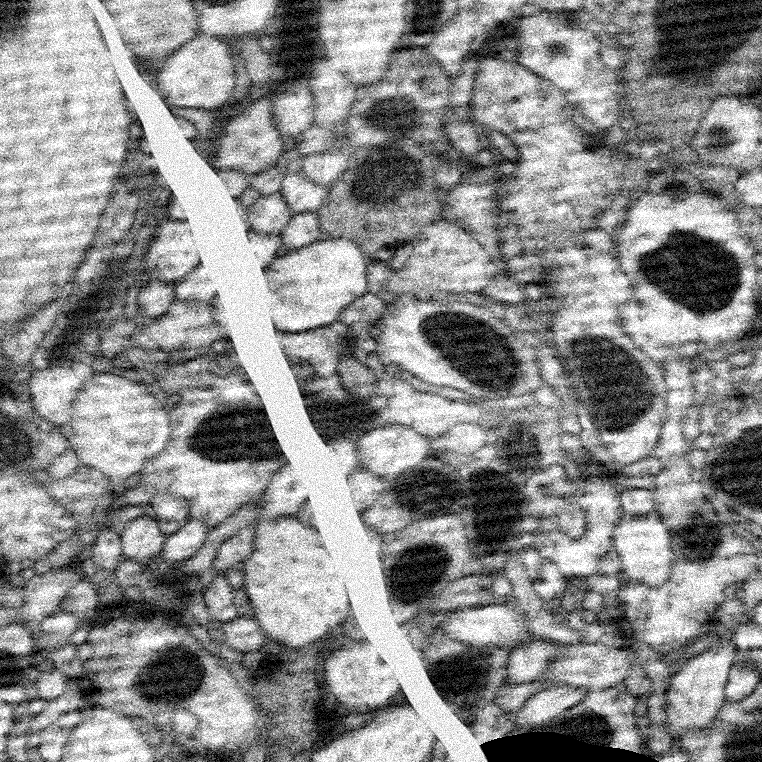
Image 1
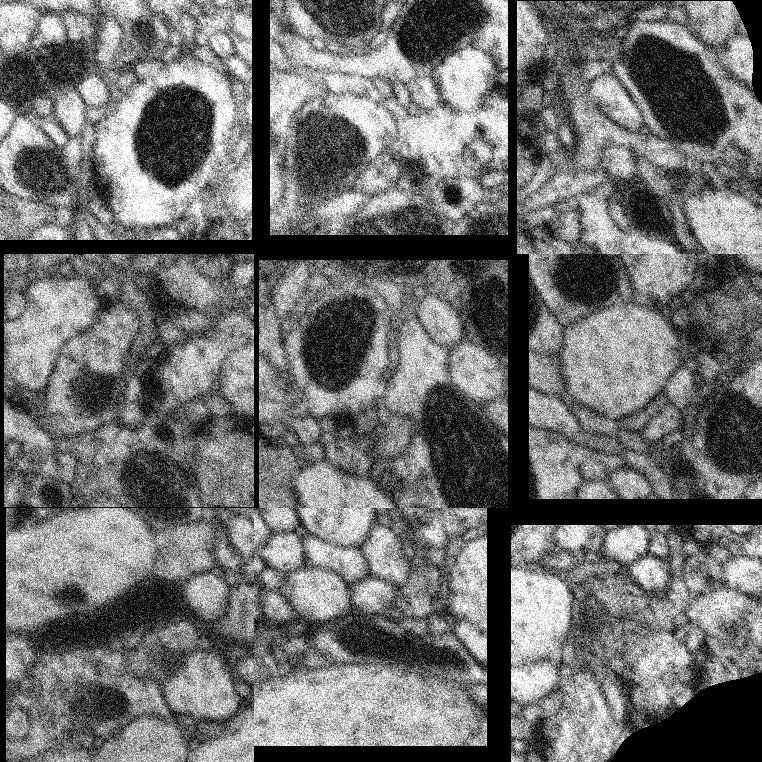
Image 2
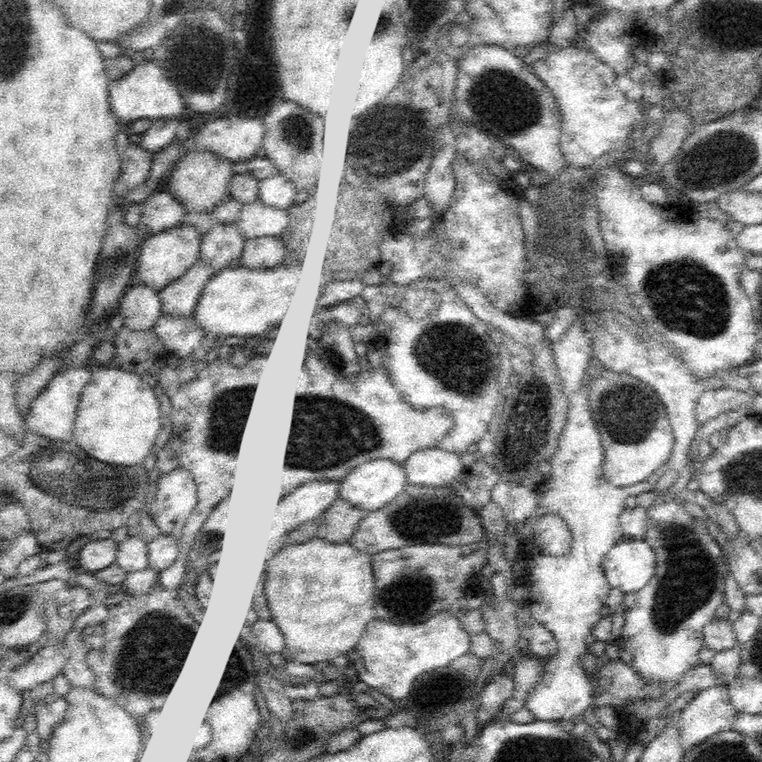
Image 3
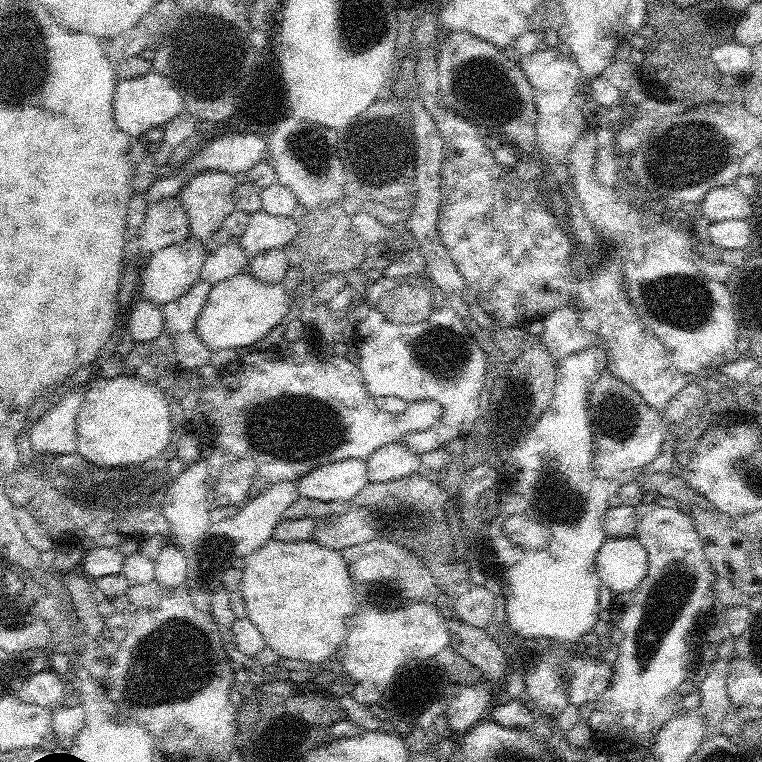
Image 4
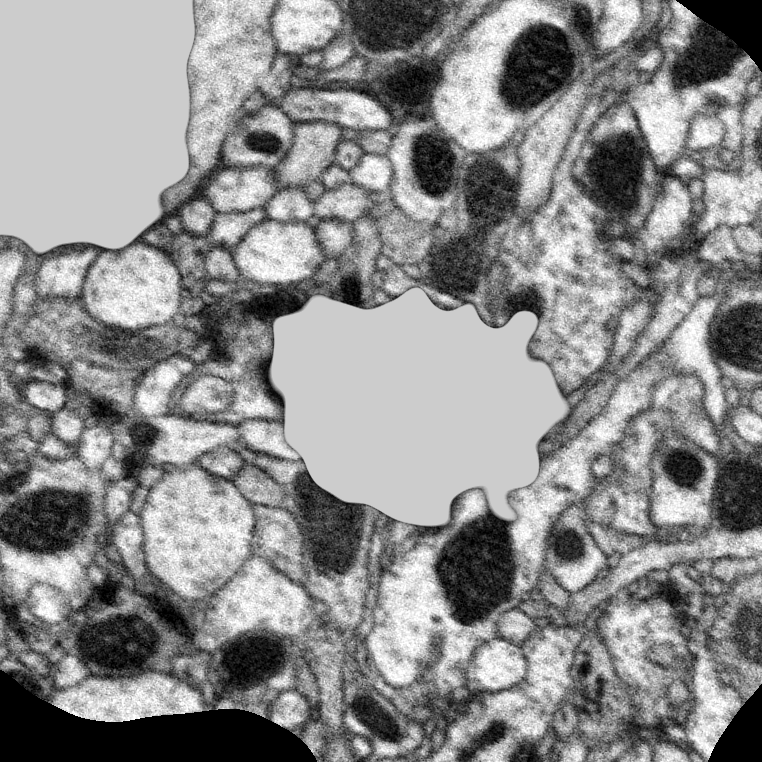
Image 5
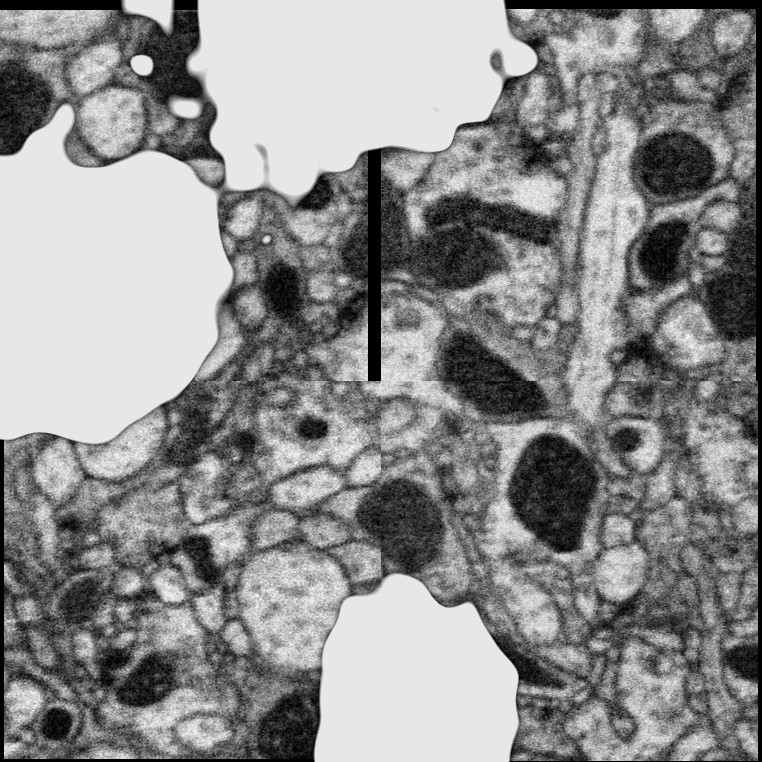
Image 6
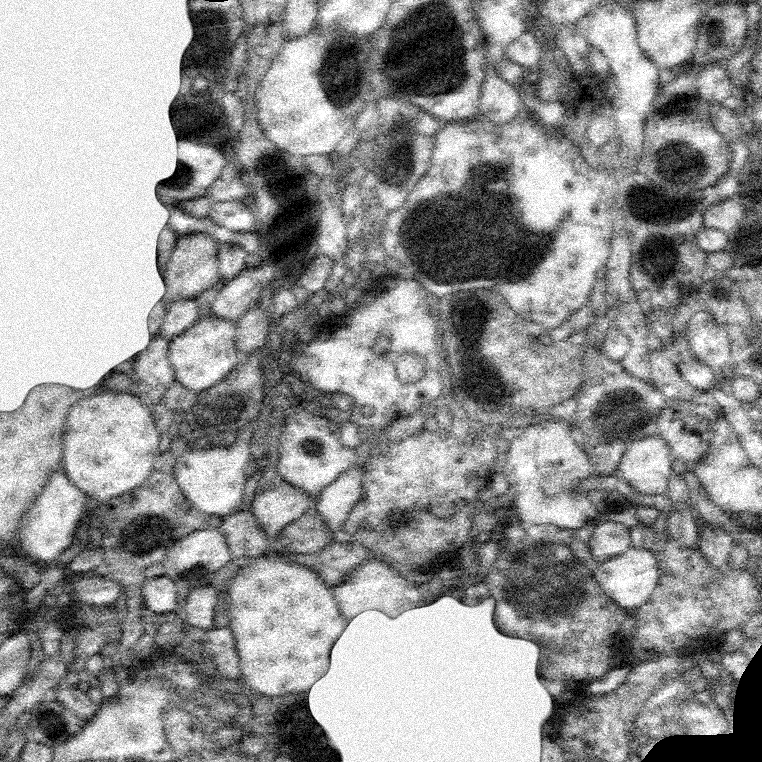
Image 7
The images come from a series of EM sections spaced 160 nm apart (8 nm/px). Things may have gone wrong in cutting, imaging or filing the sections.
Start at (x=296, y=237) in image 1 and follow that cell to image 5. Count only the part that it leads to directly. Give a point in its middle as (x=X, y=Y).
(x=334, y=235)

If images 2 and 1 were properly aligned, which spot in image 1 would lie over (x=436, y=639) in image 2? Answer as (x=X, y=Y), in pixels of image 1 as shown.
(x=79, y=350)

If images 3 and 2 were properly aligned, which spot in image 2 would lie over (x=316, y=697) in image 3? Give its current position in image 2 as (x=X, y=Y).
(x=720, y=318)

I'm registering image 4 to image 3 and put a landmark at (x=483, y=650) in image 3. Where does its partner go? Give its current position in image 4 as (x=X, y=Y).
(x=467, y=646)

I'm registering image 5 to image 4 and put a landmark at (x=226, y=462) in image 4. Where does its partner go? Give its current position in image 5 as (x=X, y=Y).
(x=206, y=373)

